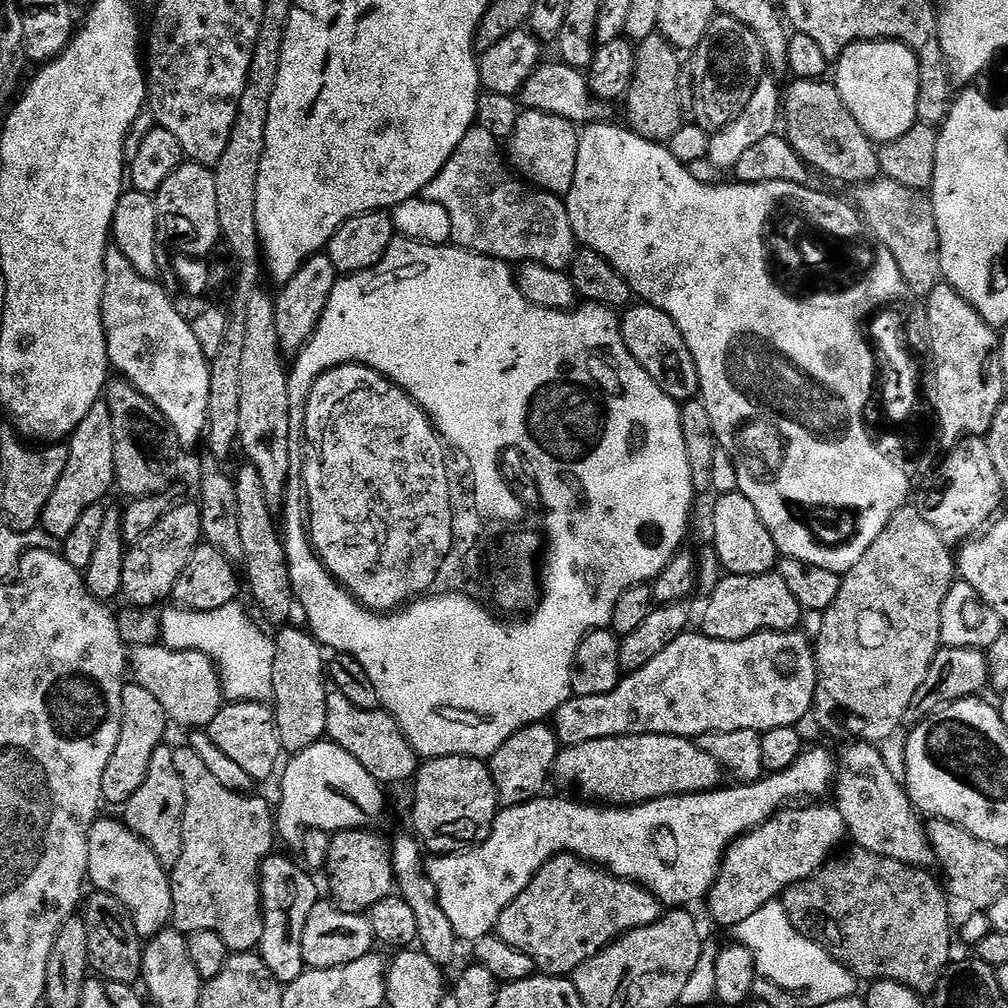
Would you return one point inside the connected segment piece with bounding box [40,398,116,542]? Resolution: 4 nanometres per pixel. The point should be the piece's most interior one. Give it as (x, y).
(89, 475)

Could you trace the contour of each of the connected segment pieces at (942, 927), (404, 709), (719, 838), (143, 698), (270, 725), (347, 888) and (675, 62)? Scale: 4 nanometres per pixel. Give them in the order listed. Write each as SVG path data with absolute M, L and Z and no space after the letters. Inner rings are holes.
M853 847L852 853L849 856L844 856L841 860L837 858L829 859L824 867L819 868L818 871L812 875L807 876L802 882L791 884L785 890L782 897L782 903L786 914L790 918L790 922L795 926L804 936L811 936L818 944L822 944L824 949L828 951L829 956L836 960L844 968L849 968L852 975L856 977L857 981L875 982L877 980L889 980L890 982L898 982L902 986L906 986L910 990L921 994L931 994L936 991L938 982L942 978L945 968L948 967L952 956L952 940L954 944L954 920L948 917L948 904L950 905L949 897L946 895L945 889L942 887L941 881L936 880L931 875L931 871L923 868L915 868L909 864L902 862L894 862L894 858L882 858L882 854L874 854L867 852L865 848Z
M403 238L393 239L392 244L386 250L386 254L382 258L382 262L377 268L371 268L365 272L354 272L345 275L343 278L337 279L334 290L330 294L330 302L326 302L326 310L322 314L322 318L318 322L316 332L310 338L310 342L301 350L296 357L291 361L290 371L288 373L288 393L290 394L290 478L288 485L284 491L284 507L282 509L282 517L284 516L284 524L282 520L282 539L284 542L284 549L286 550L286 558L288 559L288 569L290 570L290 582L292 589L296 595L297 605L301 609L305 608L308 611L308 624L306 623L307 631L311 632L316 637L316 641L325 649L333 648L331 651L336 654L343 654L345 656L353 656L358 658L358 662L362 662L362 667L365 668L366 674L370 674L370 682L374 682L374 690L378 690L378 698L382 701L383 711L389 712L391 716L398 722L398 726L402 730L402 734L406 734L406 738L410 742L410 746L415 750L417 757L424 760L437 760L443 756L473 756L476 760L487 761L489 756L495 754L498 746L502 746L502 742L506 742L506 738L510 738L518 730L522 730L531 724L539 724L547 721L549 718L555 717L558 706L562 706L572 696L572 667L574 666L574 658L578 646L582 642L582 638L586 638L588 632L593 632L595 628L608 628L612 622L612 615L614 614L614 606L618 603L618 598L622 598L622 594L626 590L630 590L639 584L646 584L656 579L658 574L662 574L662 570L668 565L672 559L675 558L677 552L681 551L684 539L688 536L688 519L692 516L692 496L694 497L694 489L692 486L692 479L690 478L690 458L686 458L686 438L682 438L682 418L680 417L681 405L670 398L670 394L666 394L666 390L662 390L662 386L658 386L658 382L654 382L654 378L650 378L650 374L646 374L646 370L642 370L642 366L638 366L638 362L634 358L634 354L630 354L630 350L626 350L626 342L620 333L621 317L617 315L613 309L603 304L590 304L587 302L581 303L579 306L573 307L567 312L559 312L558 310L550 310L549 308L539 308L536 304L531 304L524 295L520 293L520 287L516 285L516 276L514 275L507 263L502 260L496 260L492 256L483 256L477 252L470 252L466 248L458 248L455 246L441 246L439 244L419 244L413 240L405 240ZM340 364L362 364L368 365L381 375L387 376L389 380L395 383L398 387L404 389L409 395L413 397L423 408L425 414L434 414L438 418L442 418L442 427L452 436L452 440L457 440L460 443L460 448L466 450L474 450L475 452L490 453L496 448L504 448L505 444L515 442L519 448L530 450L532 461L538 466L538 474L541 477L541 483L544 485L546 491L546 499L550 506L550 511L554 513L554 538L550 541L550 548L552 553L548 556L548 569L542 572L542 595L539 597L538 603L534 611L527 618L520 618L517 624L507 624L499 615L491 616L478 601L472 596L463 596L460 592L448 592L445 596L436 596L437 594L428 594L423 598L417 598L407 606L401 607L399 610L393 610L387 614L381 614L377 611L364 607L355 597L351 595L333 577L329 575L328 569L325 568L323 561L320 560L316 552L313 551L312 542L309 539L309 530L306 527L308 522L308 500L304 492L303 482L303 466L304 466L304 419L306 418L307 398L311 392L311 388L315 384L315 380L319 378L324 372L338 367Z
M809 747L800 755L798 762L790 766L790 770L765 775L753 784L737 783L737 788L721 786L714 792L667 796L635 806L597 806L592 802L575 804L572 800L537 798L513 808L504 808L497 815L490 838L486 838L486 842L482 842L477 848L468 849L467 852L433 855L427 870L437 891L437 901L441 904L443 913L450 918L454 934L460 942L474 942L483 936L493 935L502 910L506 910L506 906L510 906L510 902L514 902L514 898L518 898L518 894L522 894L522 890L530 886L535 872L542 870L542 866L546 866L550 858L561 856L564 852L578 856L589 864L606 868L623 880L634 880L642 887L649 888L660 899L661 905L692 906L688 904L695 900L703 901L708 891L714 887L724 855L739 836L765 824L777 812L803 801L800 799L804 795L812 796L808 798L827 797L824 795L833 791L837 771L838 760L833 753L831 756L824 748Z
M125 683L122 690L122 726L118 734L118 746L114 746L114 754L110 754L110 762L106 762L106 774L102 774L103 803L127 804L134 794L138 794L138 786L146 782L146 770L150 770L150 758L154 750L165 743L164 735L170 729L170 721L166 710L158 703L158 698L150 694L141 684Z
M245 700L225 703L218 714L214 714L214 722L208 724L206 731L210 742L214 742L214 746L223 750L237 766L242 766L242 770L246 770L246 774L250 774L254 782L268 780L272 775L277 775L276 763L282 757L282 749L276 713L267 703Z
M367 827L335 833L330 842L330 854L328 855L328 867L326 869L327 876L328 888L332 891L331 903L344 912L368 913L370 906L374 906L374 902L382 902L382 898L393 895L396 887L394 866L392 865L392 850L389 841L387 839L384 841L376 833L376 830L369 830Z
M659 34L639 41L636 50L636 73L626 97L629 120L627 123L633 132L637 132L642 138L654 141L655 144L667 145L668 140L674 138L674 134L678 134L678 130L686 122L686 108L678 90L678 76L682 67L680 56L678 49L665 36Z

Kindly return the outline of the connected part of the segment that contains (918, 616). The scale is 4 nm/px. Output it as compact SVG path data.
M915 506L899 508L894 514L894 518L890 518L886 530L882 530L882 534L878 534L877 540L874 541L874 546L870 546L870 550L866 550L866 554L862 554L862 559L851 570L843 573L840 589L838 590L838 598L834 598L832 605L822 614L821 620L824 621L820 624L820 637L815 637L814 640L816 649L814 717L816 716L822 731L836 736L841 728L842 731L849 732L852 735L849 737L853 741L879 745L881 743L880 740L890 739L899 730L900 723L905 723L908 720L910 702L914 702L914 694L918 694L918 686L922 686L922 681L925 680L926 674L930 671L934 658L940 653L942 647L940 643L942 602L946 602L946 594L950 594L957 576L953 549L938 534L938 530L934 530L934 526L930 526L930 522L926 522L926 518L922 518L922 514Z

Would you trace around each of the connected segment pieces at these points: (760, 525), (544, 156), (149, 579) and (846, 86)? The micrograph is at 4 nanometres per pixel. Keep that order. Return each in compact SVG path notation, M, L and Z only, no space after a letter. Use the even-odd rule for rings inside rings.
M734 491L725 496L715 497L716 505L712 508L712 540L716 543L716 556L724 563L724 572L734 576L757 576L773 571L778 564L776 543L758 510L754 510L754 502L743 496L740 491Z
M524 110L518 118L518 126L514 126L514 134L506 141L506 159L527 183L541 188L543 192L553 192L564 198L567 197L570 186L574 186L579 141L577 125L566 118Z
M199 503L180 504L169 507L166 515L138 542L134 542L125 551L122 566L122 596L133 608L155 609L155 604L163 605L174 590L174 582L178 582L182 570L186 570L186 562L190 562L190 554L202 542L202 518Z
M864 40L860 44L851 44L835 61L834 83L846 110L862 126L862 130L871 138L873 144L883 146L902 138L917 124L916 107L920 97L920 71L914 54L898 40Z

